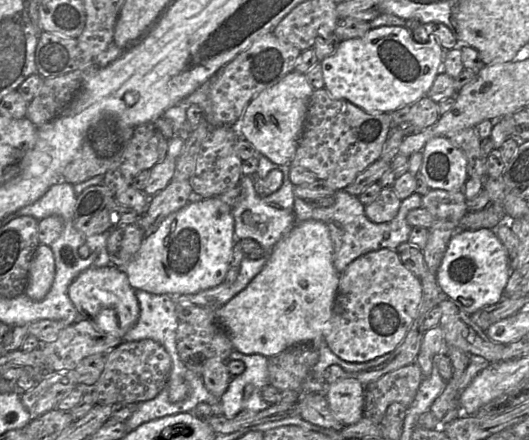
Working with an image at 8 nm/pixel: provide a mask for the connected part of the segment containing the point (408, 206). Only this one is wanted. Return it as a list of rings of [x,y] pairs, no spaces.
[[[345,190],[335,191],[334,203],[331,206],[321,206],[319,201],[308,201],[295,197],[295,222],[317,220],[327,225],[333,243],[333,263],[340,274],[352,261],[368,252],[382,248],[395,250],[400,244],[407,242],[412,229],[406,220],[407,214],[413,209],[422,207],[422,196],[414,192],[401,201],[399,212],[394,219],[385,223],[373,223],[367,218],[365,206],[358,197]]]

